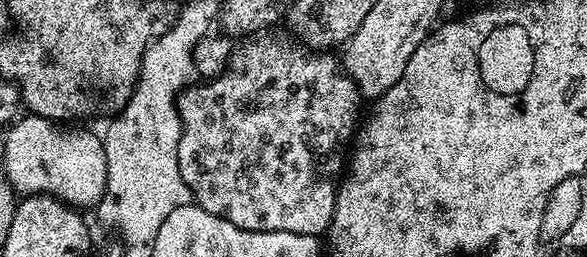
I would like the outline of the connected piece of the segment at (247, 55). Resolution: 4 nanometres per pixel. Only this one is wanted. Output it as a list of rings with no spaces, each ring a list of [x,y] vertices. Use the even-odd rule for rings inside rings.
[[[256,33],[236,42],[235,52],[232,53],[231,60],[227,62],[227,70],[222,71],[215,79],[196,82],[180,92],[178,109],[181,137],[177,155],[180,159],[181,177],[184,178],[185,185],[191,190],[192,200],[201,209],[205,209],[211,215],[221,217],[241,229],[301,233],[319,237],[331,226],[331,218],[335,212],[337,180],[344,174],[345,160],[348,158],[349,148],[357,135],[361,96],[354,81],[347,76],[344,64],[336,56],[335,60],[331,56],[334,54],[330,50],[312,49],[286,34],[284,34],[285,36],[271,34],[275,33]]]

